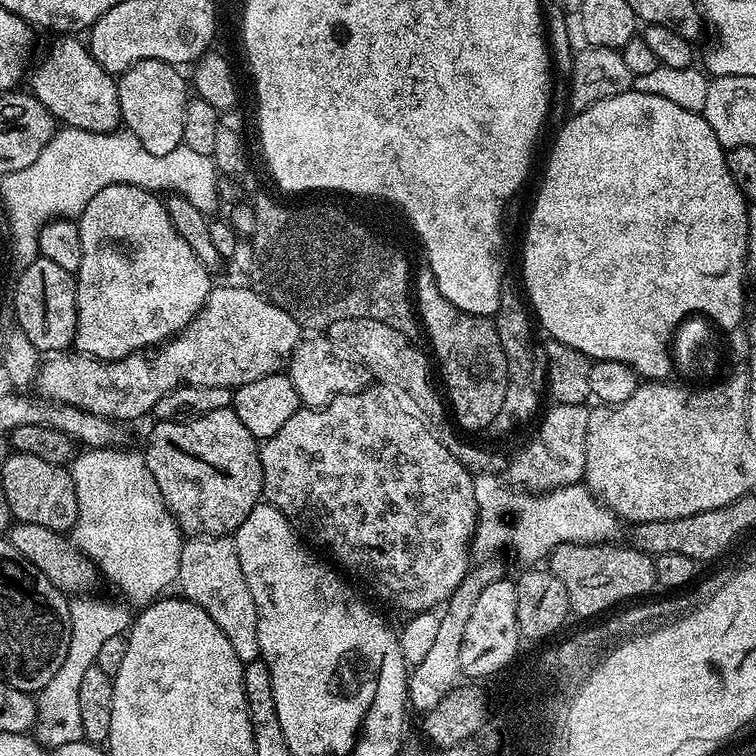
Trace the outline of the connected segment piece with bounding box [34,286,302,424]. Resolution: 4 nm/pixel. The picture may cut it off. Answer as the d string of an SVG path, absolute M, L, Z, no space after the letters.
M216 286L213 287L200 313L171 340L166 340L151 350L135 352L134 355L128 355L126 359L120 360L100 360L83 354L60 354L55 358L45 359L39 365L34 384L35 387L40 387L39 395L46 400L69 404L126 424L128 420L136 420L147 412L149 415L162 397L176 388L183 388L186 384L222 386L235 390L246 382L254 382L254 378L266 378L275 372L284 372L301 339L302 328L296 319L286 314L286 310L265 300L251 287Z

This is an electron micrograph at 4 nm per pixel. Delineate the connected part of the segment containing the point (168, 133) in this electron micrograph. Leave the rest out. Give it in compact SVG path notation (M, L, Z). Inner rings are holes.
M143 60L119 73L116 89L123 127L132 132L142 147L150 150L150 154L167 154L184 142L182 118L186 114L190 88L185 77L184 80L180 77L180 72L181 69L175 64Z

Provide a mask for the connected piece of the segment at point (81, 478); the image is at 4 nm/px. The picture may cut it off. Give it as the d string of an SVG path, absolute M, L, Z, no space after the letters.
M123 447L91 448L81 451L70 465L72 481L78 494L78 518L70 529L70 539L93 564L99 575L104 576L128 600L151 602L178 580L178 566L182 558L182 535L172 511L162 498L154 474L150 474L143 455L137 452L123 452Z

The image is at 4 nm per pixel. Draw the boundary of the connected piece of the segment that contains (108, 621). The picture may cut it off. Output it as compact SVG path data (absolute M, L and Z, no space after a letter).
M80 594L69 599L68 609L72 623L70 650L66 650L66 659L58 669L58 674L54 674L54 678L50 678L50 682L46 682L46 686L38 693L38 723L34 736L48 750L66 746L66 742L84 739L82 713L78 707L78 690L82 687L82 677L86 675L86 670L96 667L98 649L102 642L115 636L124 636L134 619L133 613L128 613L126 605L95 600L92 594Z

